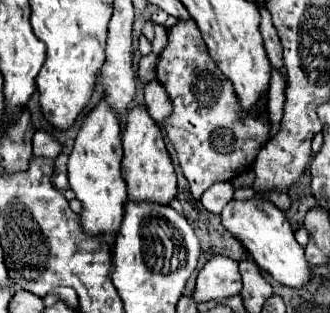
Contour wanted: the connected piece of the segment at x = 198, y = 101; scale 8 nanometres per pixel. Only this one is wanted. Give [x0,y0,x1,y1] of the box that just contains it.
[157,19,269,199]

